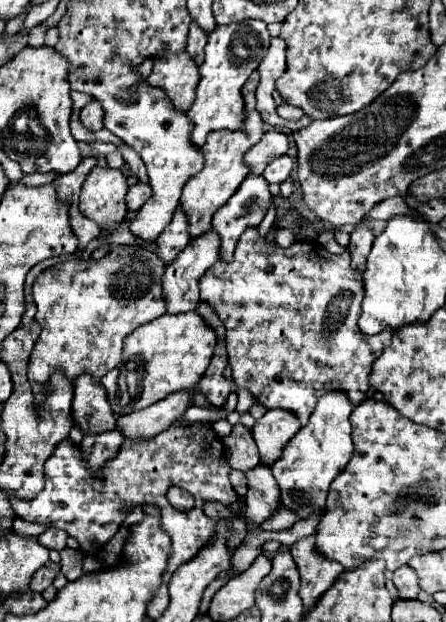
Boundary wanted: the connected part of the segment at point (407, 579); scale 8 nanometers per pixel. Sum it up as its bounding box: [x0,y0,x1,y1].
[392,566,420,600]

